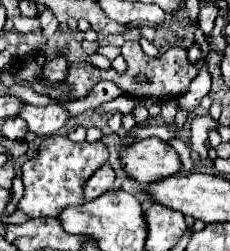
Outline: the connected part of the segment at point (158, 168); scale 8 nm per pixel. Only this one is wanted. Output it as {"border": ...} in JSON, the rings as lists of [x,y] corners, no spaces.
{"border":[[[159,138],[133,140],[121,148],[121,168],[129,178],[147,186],[179,172],[181,162],[171,144]]]}

